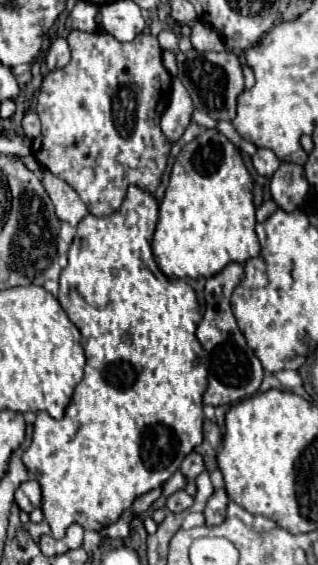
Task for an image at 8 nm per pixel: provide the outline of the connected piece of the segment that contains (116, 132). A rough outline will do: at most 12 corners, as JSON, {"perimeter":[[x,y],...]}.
{"perimeter":[[71,30],[31,154],[93,216],[153,194],[171,74],[153,34]]}

